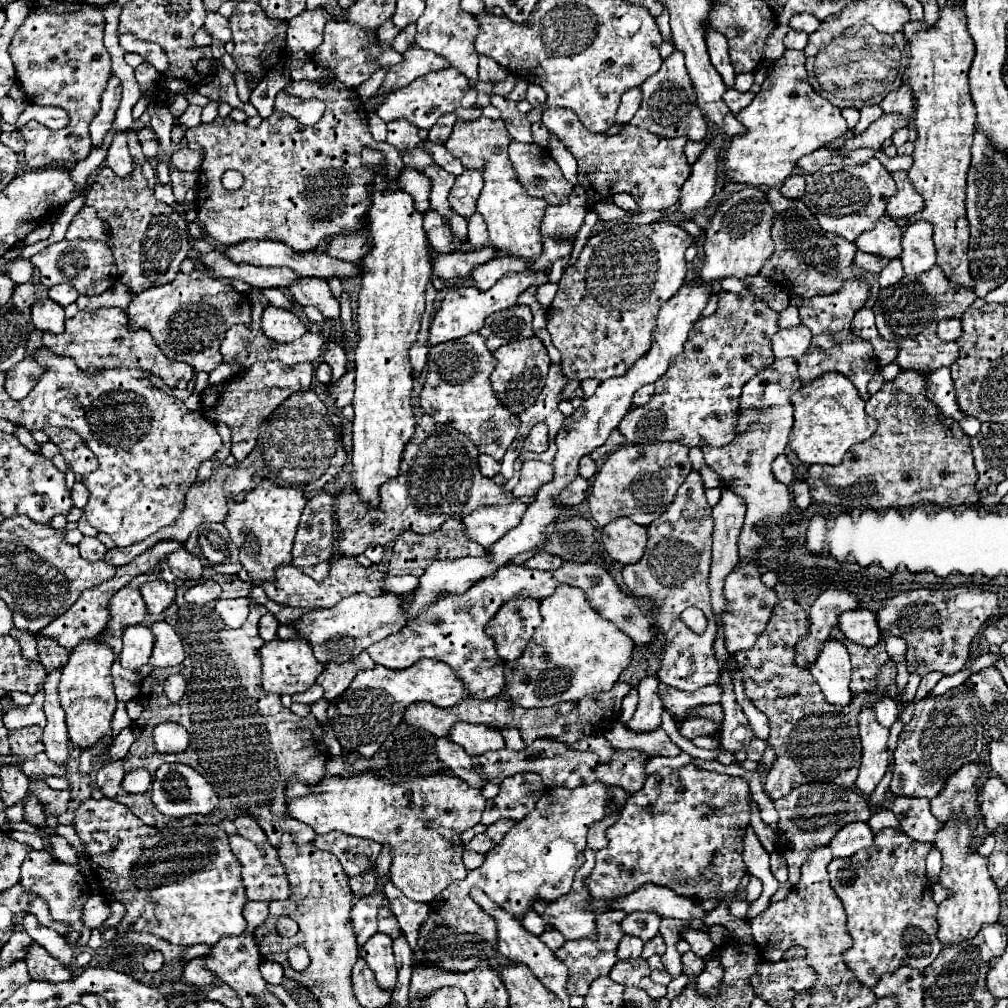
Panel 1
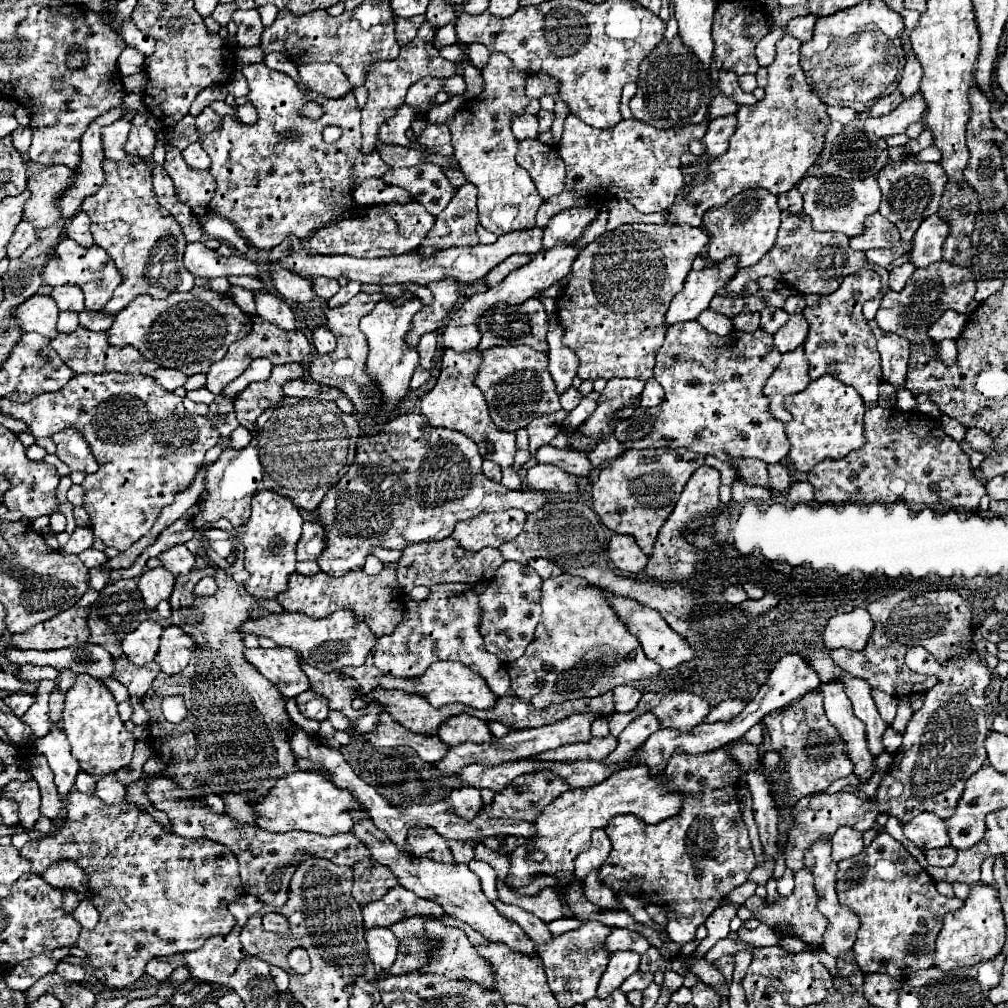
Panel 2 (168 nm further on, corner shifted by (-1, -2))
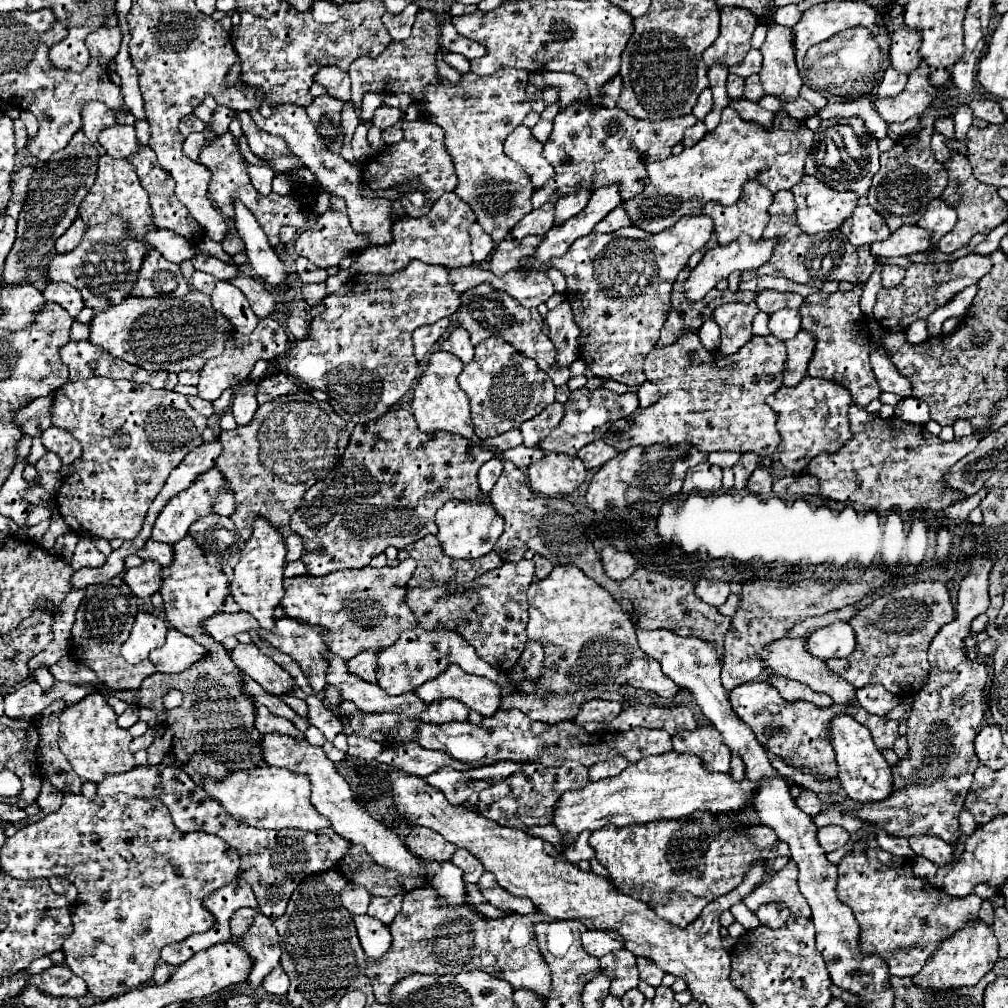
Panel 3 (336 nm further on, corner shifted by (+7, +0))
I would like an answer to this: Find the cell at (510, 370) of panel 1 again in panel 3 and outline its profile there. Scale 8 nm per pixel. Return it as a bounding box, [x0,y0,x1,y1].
[459,337,555,439]

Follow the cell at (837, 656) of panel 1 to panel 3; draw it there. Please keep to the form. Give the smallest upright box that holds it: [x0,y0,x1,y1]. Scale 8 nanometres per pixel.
[831,715,893,803]

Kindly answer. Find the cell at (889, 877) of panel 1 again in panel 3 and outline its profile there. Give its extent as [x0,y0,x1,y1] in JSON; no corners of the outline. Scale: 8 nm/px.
[839,837,983,977]

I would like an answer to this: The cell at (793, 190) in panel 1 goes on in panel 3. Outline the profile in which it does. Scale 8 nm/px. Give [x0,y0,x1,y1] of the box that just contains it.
[769,191,795,215]

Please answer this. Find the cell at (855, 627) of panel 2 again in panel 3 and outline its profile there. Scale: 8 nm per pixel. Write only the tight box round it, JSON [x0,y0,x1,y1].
[807,623,855,659]

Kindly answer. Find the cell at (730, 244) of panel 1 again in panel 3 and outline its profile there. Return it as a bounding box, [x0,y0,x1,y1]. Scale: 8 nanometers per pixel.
[703,181,773,245]

